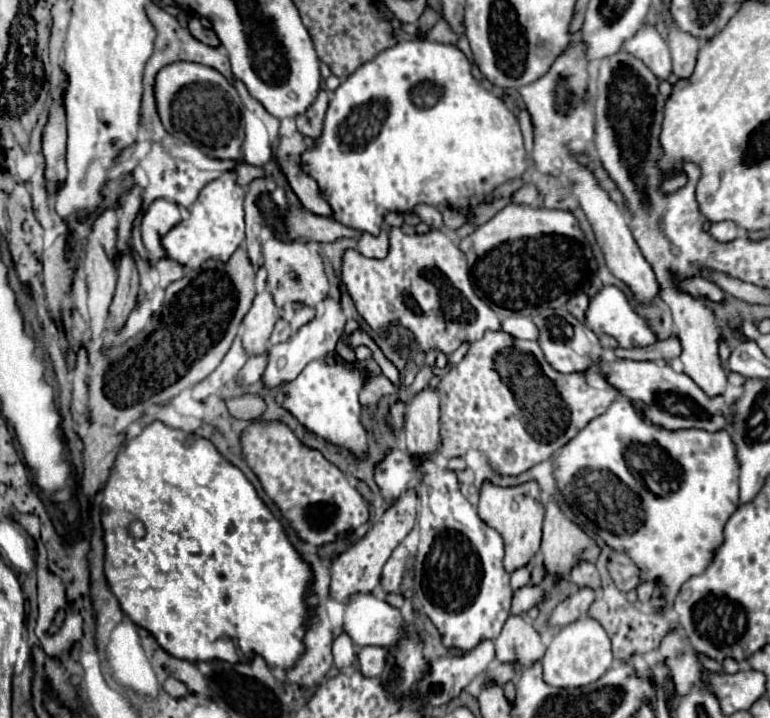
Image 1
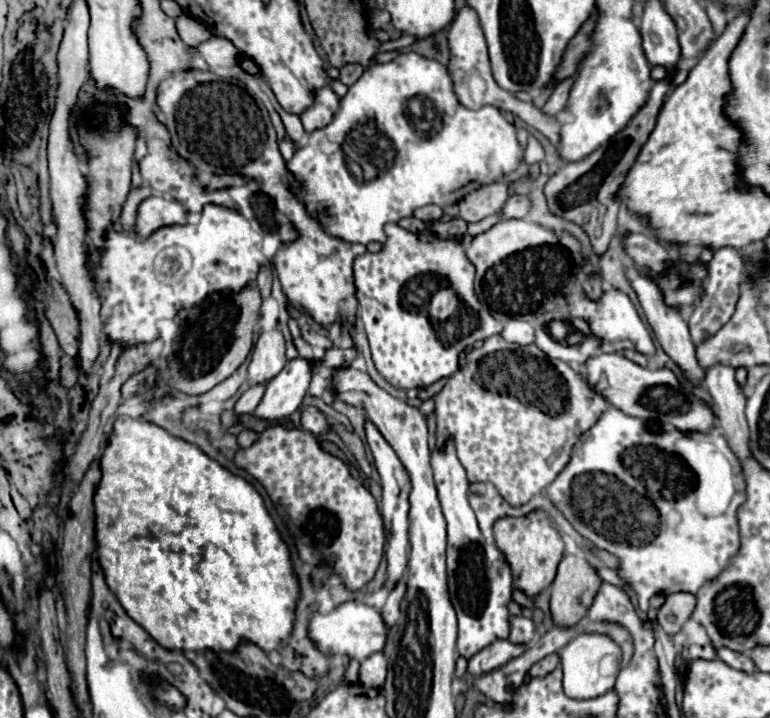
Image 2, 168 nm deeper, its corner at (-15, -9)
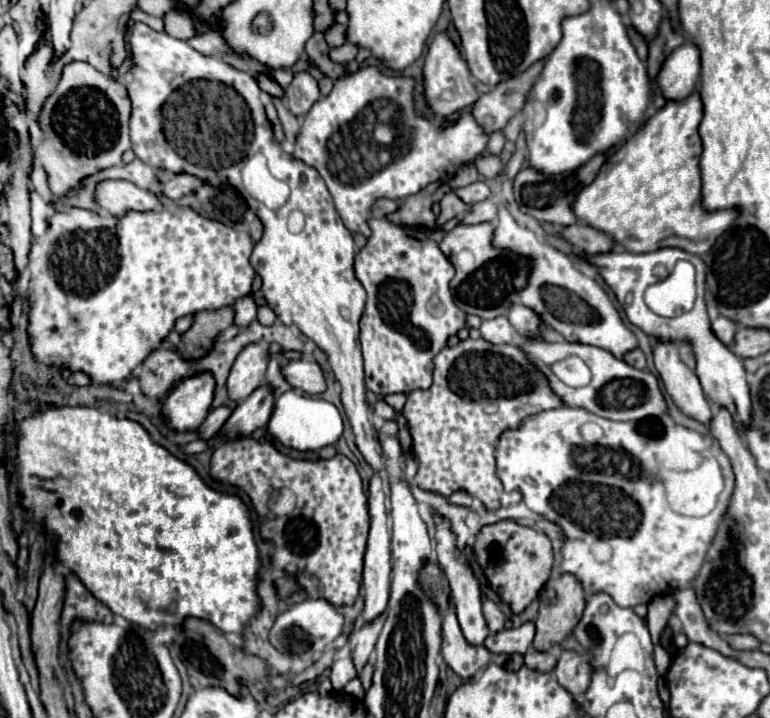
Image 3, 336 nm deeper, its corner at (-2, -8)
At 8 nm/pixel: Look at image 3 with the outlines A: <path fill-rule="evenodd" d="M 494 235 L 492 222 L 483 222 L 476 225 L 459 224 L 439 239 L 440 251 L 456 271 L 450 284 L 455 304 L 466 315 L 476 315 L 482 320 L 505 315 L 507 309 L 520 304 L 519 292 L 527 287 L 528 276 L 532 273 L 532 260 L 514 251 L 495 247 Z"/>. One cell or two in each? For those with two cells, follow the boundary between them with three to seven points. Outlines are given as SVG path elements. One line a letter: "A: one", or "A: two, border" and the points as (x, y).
A: one

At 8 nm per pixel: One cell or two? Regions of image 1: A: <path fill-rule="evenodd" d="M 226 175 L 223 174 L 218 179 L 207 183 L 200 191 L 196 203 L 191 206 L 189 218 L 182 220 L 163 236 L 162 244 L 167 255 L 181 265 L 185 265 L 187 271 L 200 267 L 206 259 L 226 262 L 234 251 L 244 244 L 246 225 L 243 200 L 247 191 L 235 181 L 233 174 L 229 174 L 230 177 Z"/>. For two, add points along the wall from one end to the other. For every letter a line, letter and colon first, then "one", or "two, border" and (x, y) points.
A: one

